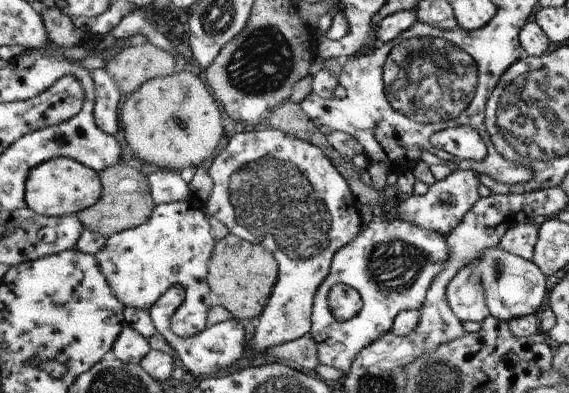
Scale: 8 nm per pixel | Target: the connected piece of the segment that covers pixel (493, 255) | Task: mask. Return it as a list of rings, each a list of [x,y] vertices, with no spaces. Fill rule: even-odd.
[[[499,245],[495,248],[489,248],[487,252],[483,252],[481,258],[467,262],[466,266],[479,270],[490,315],[498,317],[503,322],[521,318],[525,314],[535,314],[545,300],[545,294],[547,294],[545,284],[547,284],[548,279],[545,278],[545,273],[539,270],[533,262],[505,252],[499,248]]]

